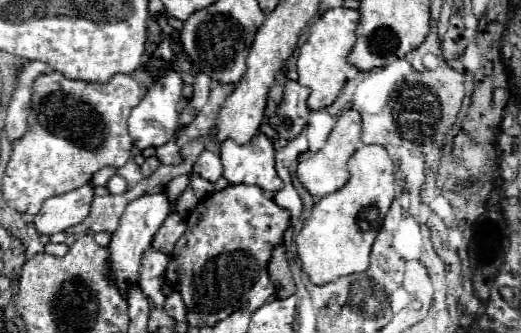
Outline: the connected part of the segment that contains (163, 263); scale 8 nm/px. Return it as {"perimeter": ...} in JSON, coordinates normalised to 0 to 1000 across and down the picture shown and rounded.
{"perimeter":[[[286,739],[274,757],[271,805],[267,805],[267,859],[294,901],[301,925],[313,925],[313,907],[317,907],[317,889],[309,883],[309,853],[317,835],[321,793],[324,793],[324,769],[298,751],[294,739]]]}

